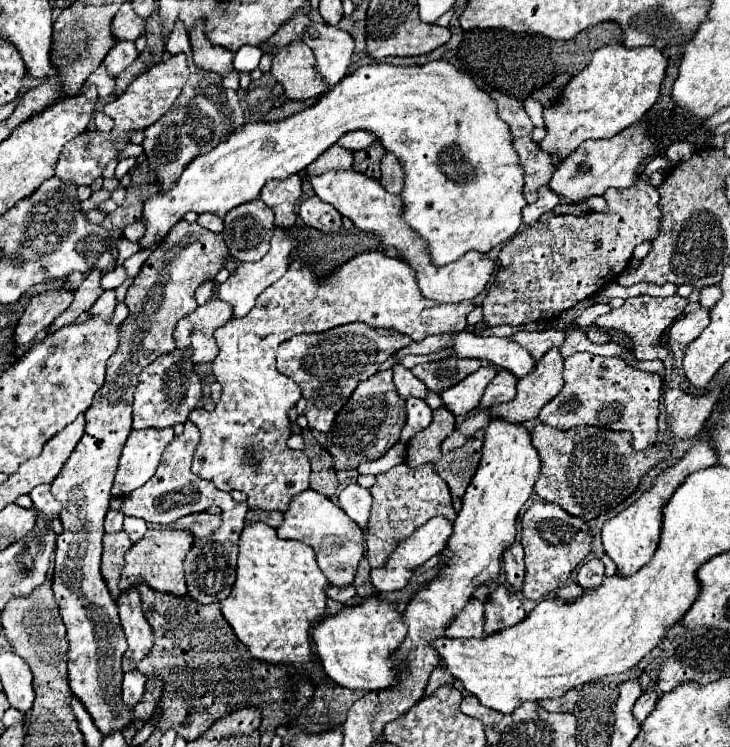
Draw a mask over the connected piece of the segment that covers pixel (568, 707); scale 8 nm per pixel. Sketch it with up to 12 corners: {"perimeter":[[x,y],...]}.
{"perimeter":[[576,690],[554,700],[538,702],[548,712],[572,712],[578,702]]}

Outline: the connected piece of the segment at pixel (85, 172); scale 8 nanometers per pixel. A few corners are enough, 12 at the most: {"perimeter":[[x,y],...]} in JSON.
{"perimeter":[[97,130],[70,140],[54,176],[90,186],[118,148]]}

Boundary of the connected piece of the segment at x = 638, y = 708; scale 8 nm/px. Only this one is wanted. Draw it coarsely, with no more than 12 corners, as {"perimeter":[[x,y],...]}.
{"perimeter":[[648,690],[634,704],[632,714],[640,724],[656,706],[654,690]]}

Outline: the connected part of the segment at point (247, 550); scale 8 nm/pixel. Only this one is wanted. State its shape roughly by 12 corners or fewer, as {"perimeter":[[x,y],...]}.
{"perimeter":[[254,522],[220,612],[254,658],[324,672],[308,630],[328,614],[306,544]]}

